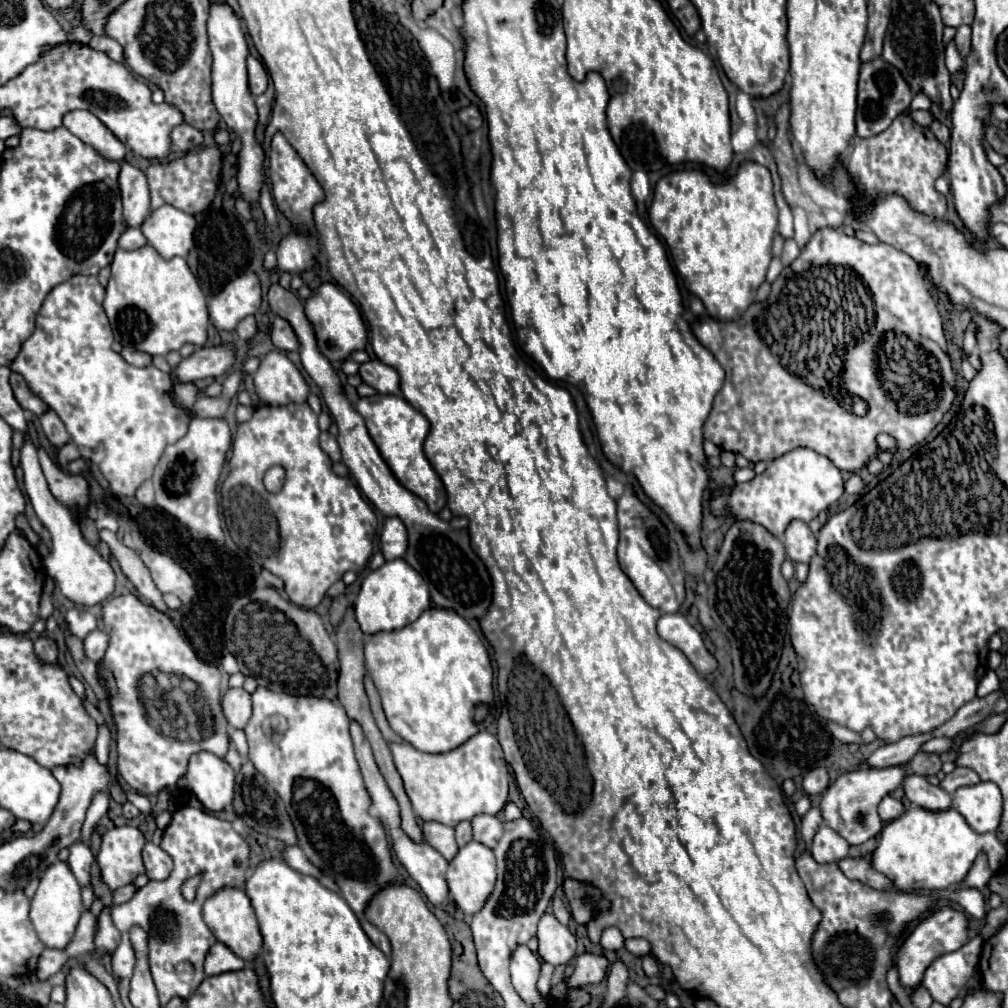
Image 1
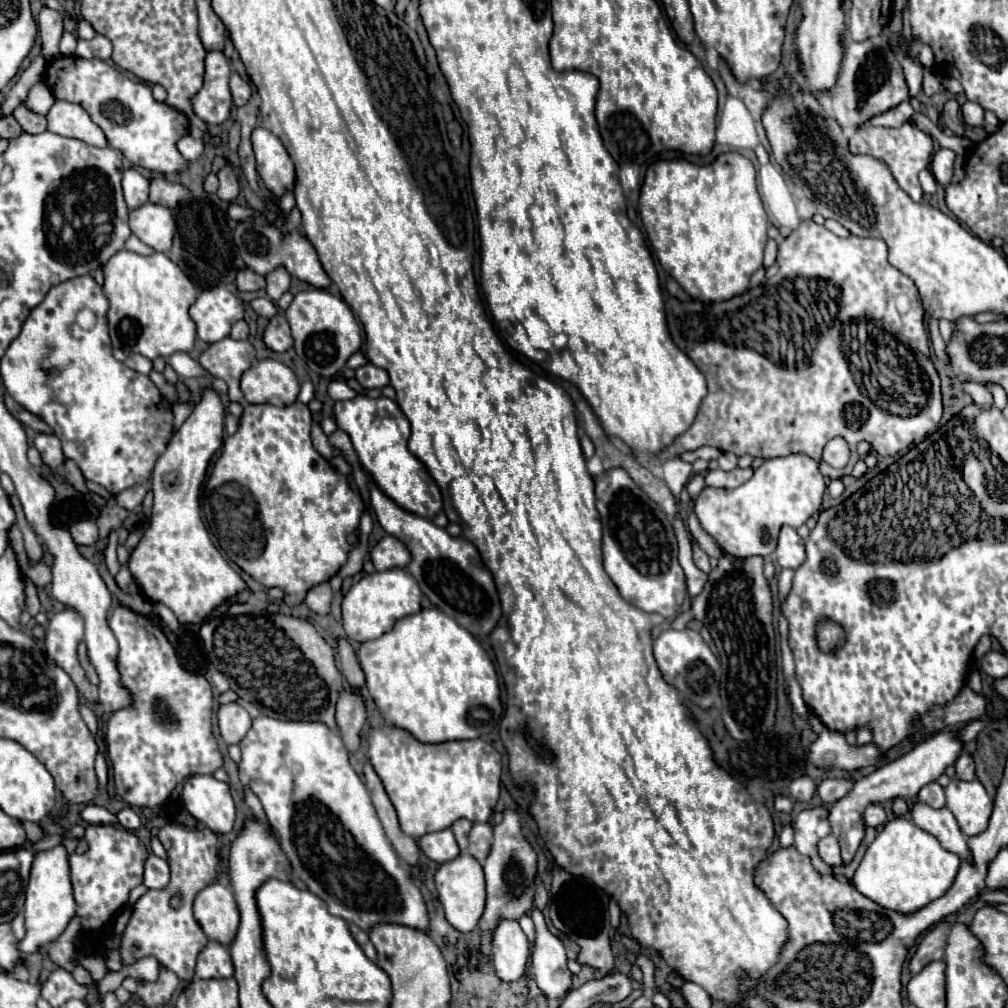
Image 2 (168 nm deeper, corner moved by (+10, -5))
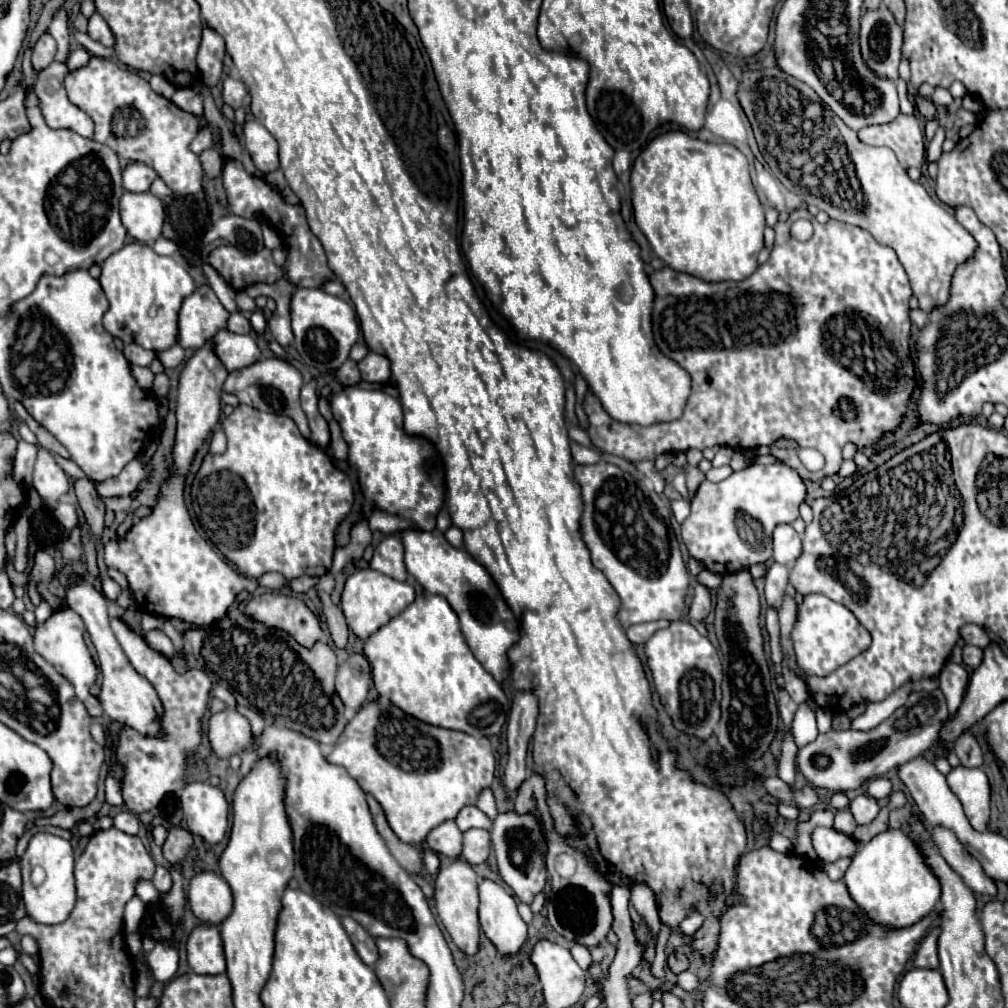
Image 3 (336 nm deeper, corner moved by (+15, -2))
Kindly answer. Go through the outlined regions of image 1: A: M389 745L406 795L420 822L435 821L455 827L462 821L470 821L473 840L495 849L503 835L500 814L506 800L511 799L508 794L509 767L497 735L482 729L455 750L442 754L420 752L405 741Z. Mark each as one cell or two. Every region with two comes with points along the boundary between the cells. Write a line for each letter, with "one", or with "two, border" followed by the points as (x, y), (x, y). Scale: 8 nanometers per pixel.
A: two, border (499, 815), (478, 813), (468, 820)

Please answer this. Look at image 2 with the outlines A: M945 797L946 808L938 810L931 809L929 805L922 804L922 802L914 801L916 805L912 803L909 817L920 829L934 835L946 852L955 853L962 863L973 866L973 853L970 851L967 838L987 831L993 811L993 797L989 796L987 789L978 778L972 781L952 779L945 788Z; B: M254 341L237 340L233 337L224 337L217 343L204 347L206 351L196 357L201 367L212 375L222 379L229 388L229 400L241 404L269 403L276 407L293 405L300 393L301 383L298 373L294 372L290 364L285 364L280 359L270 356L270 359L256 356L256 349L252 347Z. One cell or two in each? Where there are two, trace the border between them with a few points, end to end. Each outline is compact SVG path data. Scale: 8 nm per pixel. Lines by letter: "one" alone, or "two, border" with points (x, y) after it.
A: two, border (946, 808), (953, 814), (959, 829), (967, 837)
B: two, border (258, 357), (241, 375), (238, 382), (244, 402)

